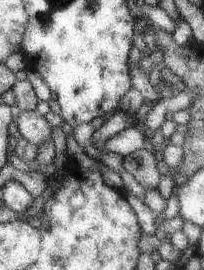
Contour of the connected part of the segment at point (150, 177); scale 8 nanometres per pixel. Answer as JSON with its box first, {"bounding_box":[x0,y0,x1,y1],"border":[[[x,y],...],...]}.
{"bounding_box":[124,146,162,190],"border":[[[147,146],[124,156],[124,167],[146,190],[158,190],[162,175],[156,168],[155,149]]]}

